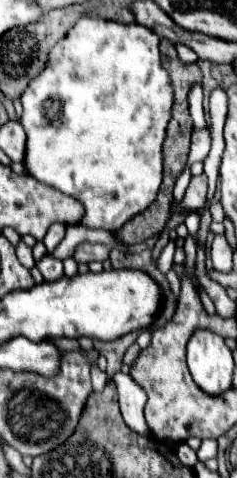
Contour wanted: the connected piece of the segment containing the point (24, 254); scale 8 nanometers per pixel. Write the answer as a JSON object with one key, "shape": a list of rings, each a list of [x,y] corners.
{"shape":[[[20,241],[20,245],[16,247],[16,255],[18,255],[20,263],[22,263],[26,269],[32,269],[32,267],[36,265],[36,261],[34,261],[34,257],[32,257],[32,249],[30,249],[28,245],[24,245],[22,241]]]}

